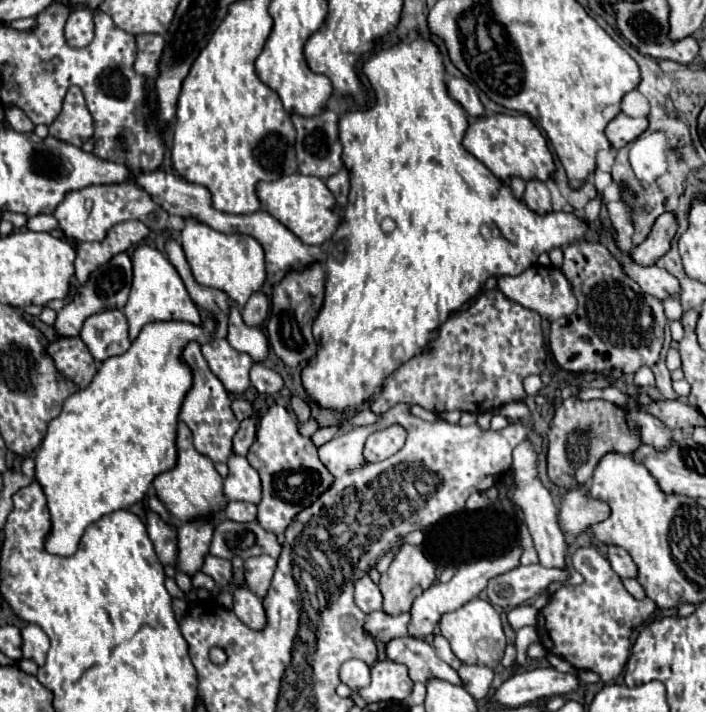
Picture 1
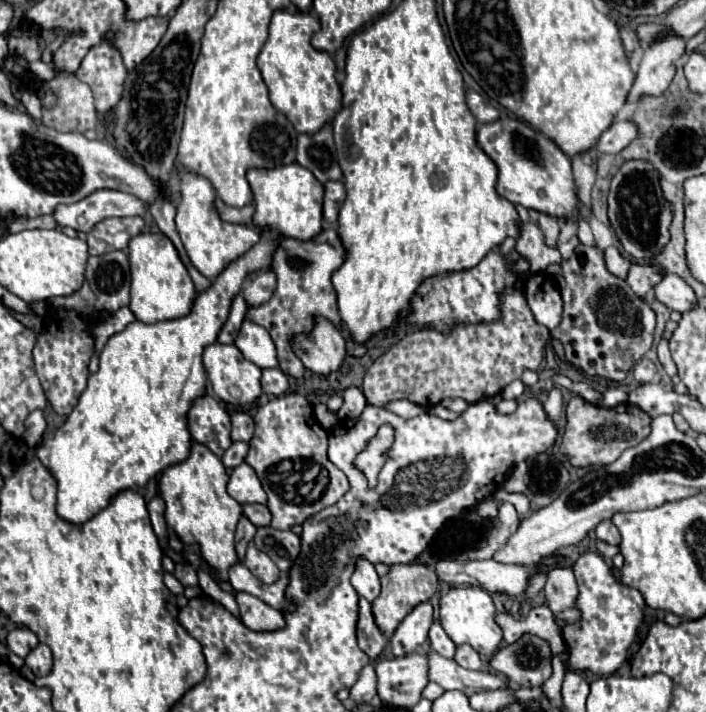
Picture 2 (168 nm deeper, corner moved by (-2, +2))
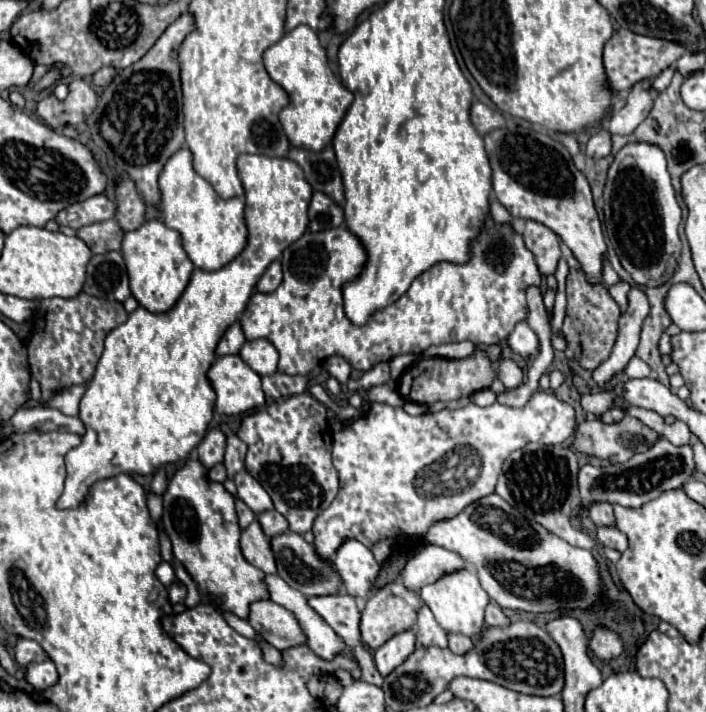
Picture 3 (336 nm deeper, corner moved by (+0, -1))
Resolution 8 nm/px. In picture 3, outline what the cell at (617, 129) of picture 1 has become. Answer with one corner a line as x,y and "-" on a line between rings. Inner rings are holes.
606,130
596,132
586,144
586,156
590,158
604,158
610,154
610,150
612,150
612,140

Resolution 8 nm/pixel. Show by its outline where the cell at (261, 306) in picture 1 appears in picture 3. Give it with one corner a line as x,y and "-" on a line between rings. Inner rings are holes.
274,260
266,268
266,272
262,274
262,278
258,280
256,290
258,292
274,292
280,286
280,282
282,282
282,264
280,264
280,260

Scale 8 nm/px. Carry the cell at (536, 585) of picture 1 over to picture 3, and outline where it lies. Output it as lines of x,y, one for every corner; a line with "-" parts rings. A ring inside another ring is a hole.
426,544
406,562
400,574
400,582
408,590
420,590
422,586
440,578
440,574
448,574
460,568
464,568
464,562
458,554
452,554
450,550
444,550
440,546

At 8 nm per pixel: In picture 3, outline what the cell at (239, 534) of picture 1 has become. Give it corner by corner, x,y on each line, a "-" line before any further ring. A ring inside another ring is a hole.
284,532
272,538
272,550
278,564
278,574
304,596
330,596
340,592
340,576
330,560
322,560
312,544
308,544
300,534

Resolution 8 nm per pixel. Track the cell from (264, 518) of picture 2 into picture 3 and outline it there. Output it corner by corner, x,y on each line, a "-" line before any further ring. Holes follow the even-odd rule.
266,510
266,512
262,512
262,514
258,516
258,522
262,524
264,532
266,532
270,538
288,532
288,520
286,520
280,512
276,512
276,510

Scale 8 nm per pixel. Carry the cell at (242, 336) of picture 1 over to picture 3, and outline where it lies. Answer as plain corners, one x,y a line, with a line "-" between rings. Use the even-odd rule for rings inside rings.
250,340
242,346
240,358
260,376
268,376
276,372
278,354
276,348
268,340

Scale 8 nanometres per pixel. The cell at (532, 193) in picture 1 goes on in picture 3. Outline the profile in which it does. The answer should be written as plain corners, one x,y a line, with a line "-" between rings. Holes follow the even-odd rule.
528,220
524,228
524,242
528,250
536,256
536,264
544,276
550,276
556,272
558,260
560,260
560,240
552,230
548,230
544,224

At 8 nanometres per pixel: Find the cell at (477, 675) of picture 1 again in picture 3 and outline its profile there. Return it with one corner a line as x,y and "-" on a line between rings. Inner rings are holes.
448,634
448,642
450,642
450,650
456,654
464,654
464,650
470,650
474,646
472,640
464,634

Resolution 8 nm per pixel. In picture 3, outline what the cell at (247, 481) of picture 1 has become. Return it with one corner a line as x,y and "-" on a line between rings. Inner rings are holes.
246,470
236,474
234,482
236,482
236,488
238,488
236,496
240,500
244,500
254,514
260,514
260,512
266,512
266,510
274,510
274,504
272,504
268,492

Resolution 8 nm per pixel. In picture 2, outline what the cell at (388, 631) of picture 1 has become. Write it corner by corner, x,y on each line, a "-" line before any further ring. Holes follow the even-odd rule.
360,599
360,617
358,617
358,645
360,649
374,661
382,649
390,643
390,637
386,637
380,627
374,623
372,605
366,599

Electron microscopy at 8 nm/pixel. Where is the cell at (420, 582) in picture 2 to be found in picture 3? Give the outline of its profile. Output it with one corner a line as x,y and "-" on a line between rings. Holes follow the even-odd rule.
390,582
384,588
380,588
378,592
374,592
360,616
360,636
362,642
376,650
380,648
384,642
388,642
392,636
410,630
416,624
416,606
422,606
420,594
414,590
404,590
404,586
400,586
400,582

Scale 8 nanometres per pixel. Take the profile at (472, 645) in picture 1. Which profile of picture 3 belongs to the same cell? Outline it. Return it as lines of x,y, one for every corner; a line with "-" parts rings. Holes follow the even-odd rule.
462,568
462,570
456,570
456,572
444,574
434,584
426,584
420,590
420,598
432,610
436,622
446,632
468,634
470,638
480,634
480,630
484,626
484,608
488,604
488,594
484,594
480,582
476,578
476,572

